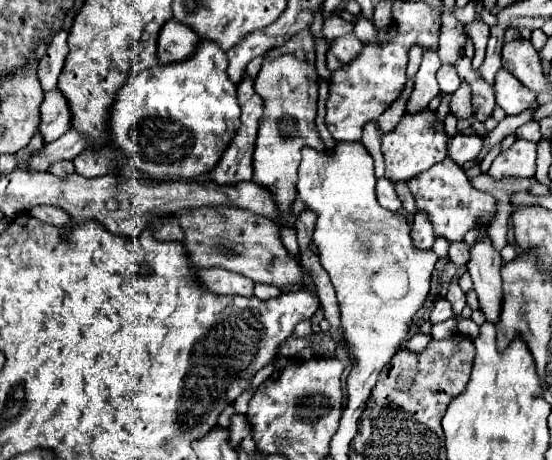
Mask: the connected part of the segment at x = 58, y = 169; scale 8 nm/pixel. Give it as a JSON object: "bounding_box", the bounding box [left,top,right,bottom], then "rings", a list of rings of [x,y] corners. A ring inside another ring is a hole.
{"bounding_box":[49,161,75,177],"rings":[[[55,161],[55,165],[51,165],[49,169],[53,175],[59,175],[59,177],[67,177],[75,171],[75,165],[73,161]]]}

